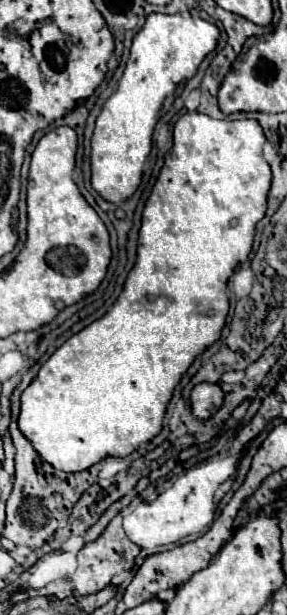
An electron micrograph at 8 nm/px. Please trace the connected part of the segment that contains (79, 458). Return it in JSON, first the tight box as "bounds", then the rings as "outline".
{"bounds":[19,112,271,472],"outline":[[[187,112],[183,114],[175,128],[173,128],[173,148],[165,154],[165,166],[159,172],[159,178],[145,202],[143,208],[143,218],[141,218],[141,230],[139,230],[139,246],[137,246],[137,262],[133,270],[129,272],[123,290],[119,298],[115,300],[113,308],[103,314],[99,320],[93,324],[85,326],[81,332],[71,336],[67,342],[63,342],[51,358],[41,366],[37,376],[31,380],[31,384],[23,390],[21,394],[21,412],[19,412],[19,430],[27,440],[33,444],[33,448],[47,460],[53,468],[63,470],[63,472],[81,472],[99,462],[105,456],[127,456],[133,450],[139,448],[139,444],[149,442],[161,432],[165,408],[171,400],[171,394],[175,386],[179,384],[181,376],[187,372],[191,362],[205,350],[209,348],[215,340],[221,336],[221,328],[225,326],[225,316],[229,312],[229,298],[225,294],[227,290],[227,280],[233,274],[235,266],[245,262],[251,246],[253,246],[253,234],[255,234],[255,224],[265,216],[267,210],[267,192],[271,186],[271,168],[267,160],[263,158],[263,144],[265,144],[265,134],[257,120],[215,120],[211,116],[205,116],[201,112]]]}

